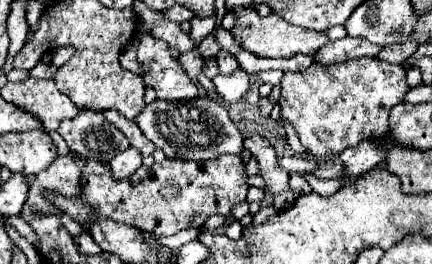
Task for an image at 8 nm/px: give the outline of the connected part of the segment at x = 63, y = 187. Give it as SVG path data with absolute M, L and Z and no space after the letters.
M66 155L66 157L58 157L46 171L42 171L40 175L32 177L30 181L30 191L28 191L28 201L22 209L22 217L28 219L34 211L38 213L56 213L60 215L64 227L68 227L68 233L72 237L76 237L83 232L82 227L70 219L68 215L64 215L62 211L58 211L52 203L48 203L44 199L46 193L62 193L66 197L72 195L80 195L80 175L82 175L82 167L84 167L84 159L78 159L74 155Z

